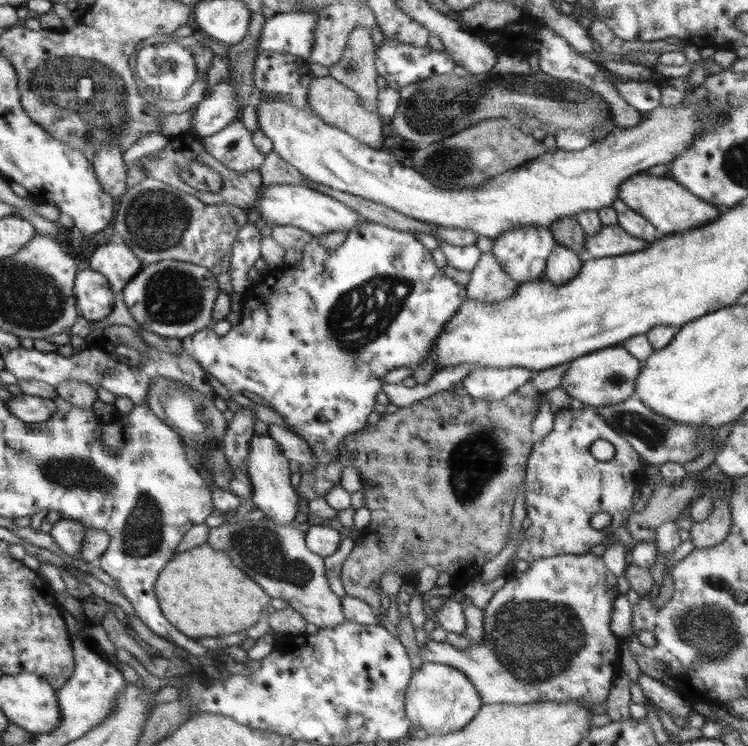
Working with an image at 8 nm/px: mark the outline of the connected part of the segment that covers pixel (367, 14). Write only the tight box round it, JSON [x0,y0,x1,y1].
[310,1,376,69]

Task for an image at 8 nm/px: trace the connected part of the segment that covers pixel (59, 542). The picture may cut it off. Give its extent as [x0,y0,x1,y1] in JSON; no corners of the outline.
[49,519,87,559]

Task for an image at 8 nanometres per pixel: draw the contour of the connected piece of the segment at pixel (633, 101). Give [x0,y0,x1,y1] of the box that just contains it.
[612,80,662,118]

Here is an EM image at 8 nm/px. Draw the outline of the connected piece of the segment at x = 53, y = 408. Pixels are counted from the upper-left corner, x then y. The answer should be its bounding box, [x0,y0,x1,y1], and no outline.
[5,393,57,423]

